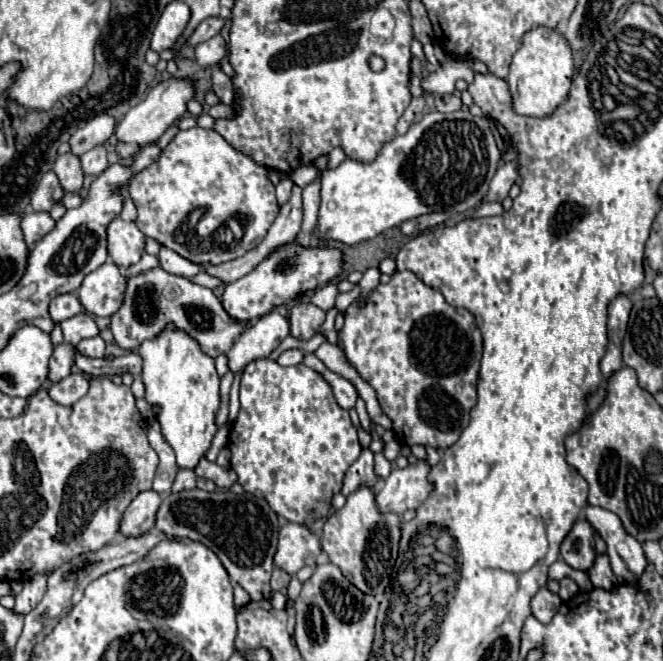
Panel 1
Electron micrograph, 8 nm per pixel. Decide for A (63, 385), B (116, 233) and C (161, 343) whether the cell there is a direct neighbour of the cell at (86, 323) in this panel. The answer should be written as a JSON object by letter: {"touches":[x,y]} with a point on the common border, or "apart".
{"A":"apart","B":"apart","C":"apart"}

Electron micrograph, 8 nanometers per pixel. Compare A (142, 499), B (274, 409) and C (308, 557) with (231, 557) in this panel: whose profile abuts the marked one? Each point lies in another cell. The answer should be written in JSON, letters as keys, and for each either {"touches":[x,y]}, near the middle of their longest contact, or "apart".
{"A":{"touches":[156,513]},"B":{"touches":[267,502]},"C":{"touches":[276,545]}}

